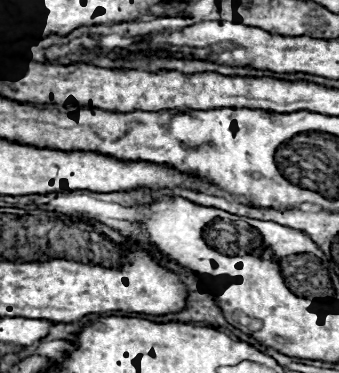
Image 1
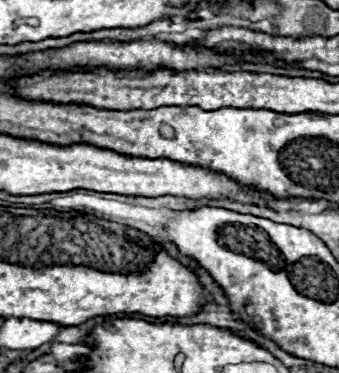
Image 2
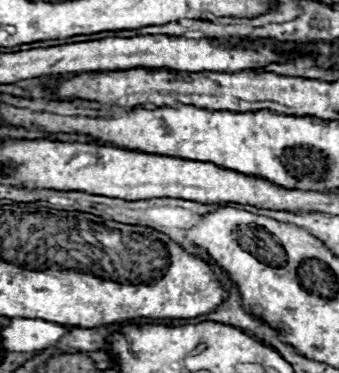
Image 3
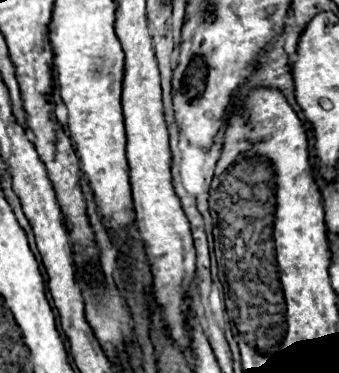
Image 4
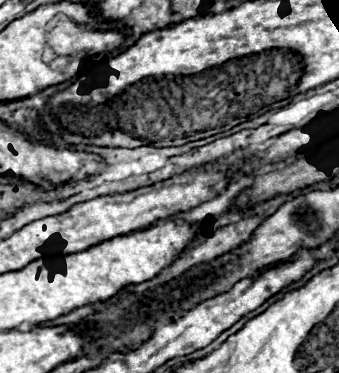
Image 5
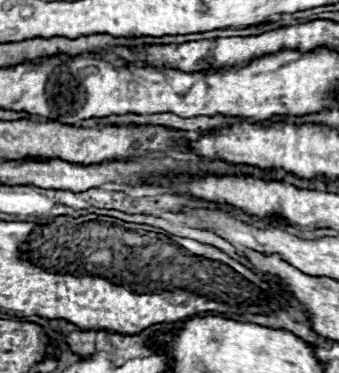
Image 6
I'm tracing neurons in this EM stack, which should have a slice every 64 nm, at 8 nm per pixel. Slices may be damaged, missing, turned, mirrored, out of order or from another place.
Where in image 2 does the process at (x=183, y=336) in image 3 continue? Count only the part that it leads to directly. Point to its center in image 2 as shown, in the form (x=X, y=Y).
(x=134, y=363)

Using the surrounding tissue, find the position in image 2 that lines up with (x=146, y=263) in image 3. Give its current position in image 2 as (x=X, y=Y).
(x=143, y=260)

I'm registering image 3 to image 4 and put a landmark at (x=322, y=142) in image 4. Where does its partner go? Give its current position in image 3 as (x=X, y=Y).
(x=160, y=338)

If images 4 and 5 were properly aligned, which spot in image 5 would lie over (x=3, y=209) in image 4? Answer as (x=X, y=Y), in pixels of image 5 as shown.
(x=229, y=348)

